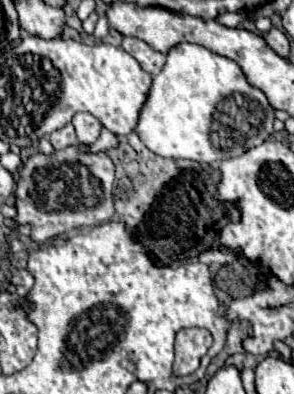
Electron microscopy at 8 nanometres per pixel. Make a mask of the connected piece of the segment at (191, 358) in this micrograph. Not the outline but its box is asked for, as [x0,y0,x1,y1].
[175,329,211,375]

